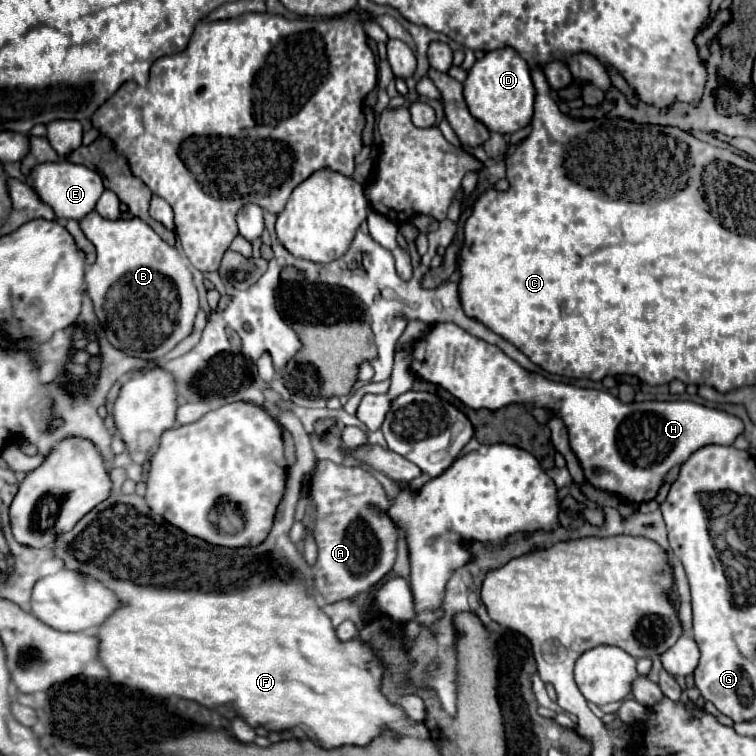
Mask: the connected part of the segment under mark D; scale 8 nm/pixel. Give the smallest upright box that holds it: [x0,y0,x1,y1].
[464,47,534,135]

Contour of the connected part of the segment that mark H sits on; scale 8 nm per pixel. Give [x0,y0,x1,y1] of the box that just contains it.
[412,323,744,503]

